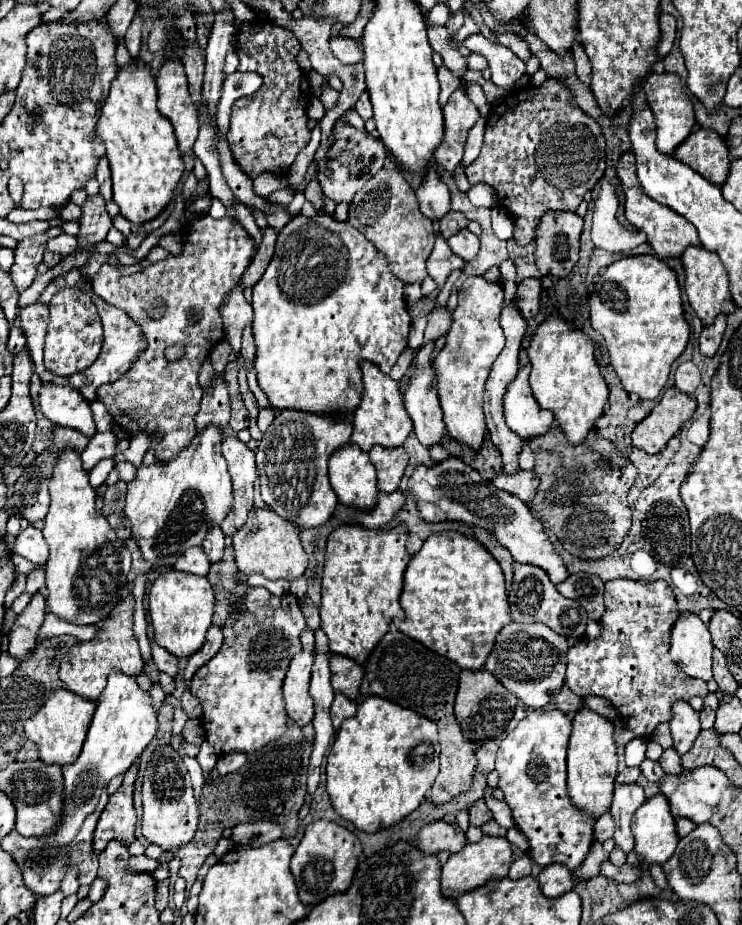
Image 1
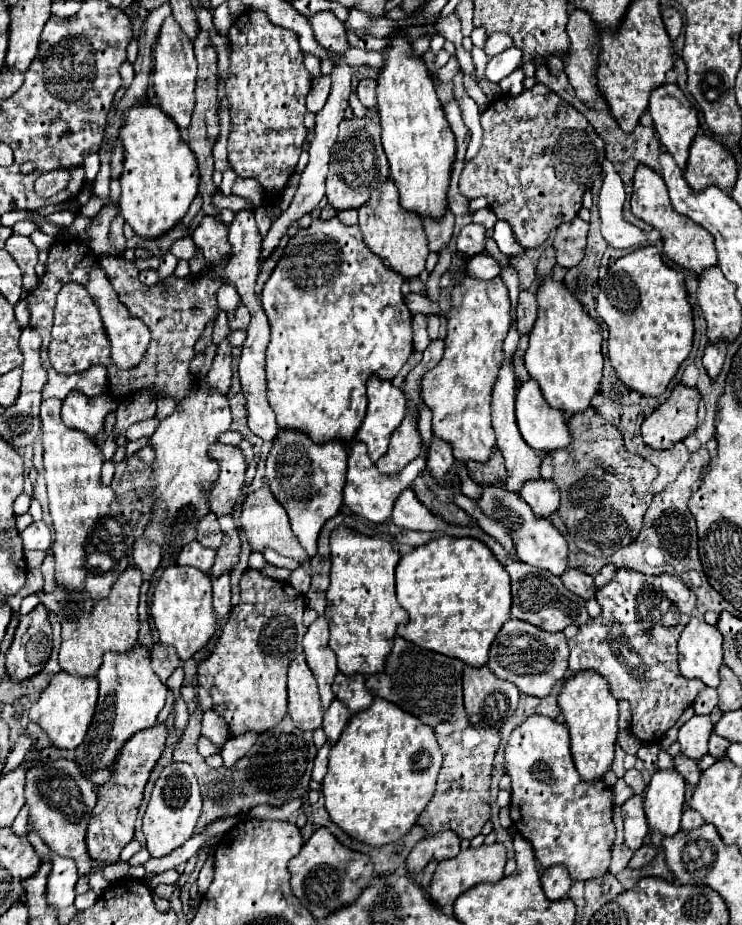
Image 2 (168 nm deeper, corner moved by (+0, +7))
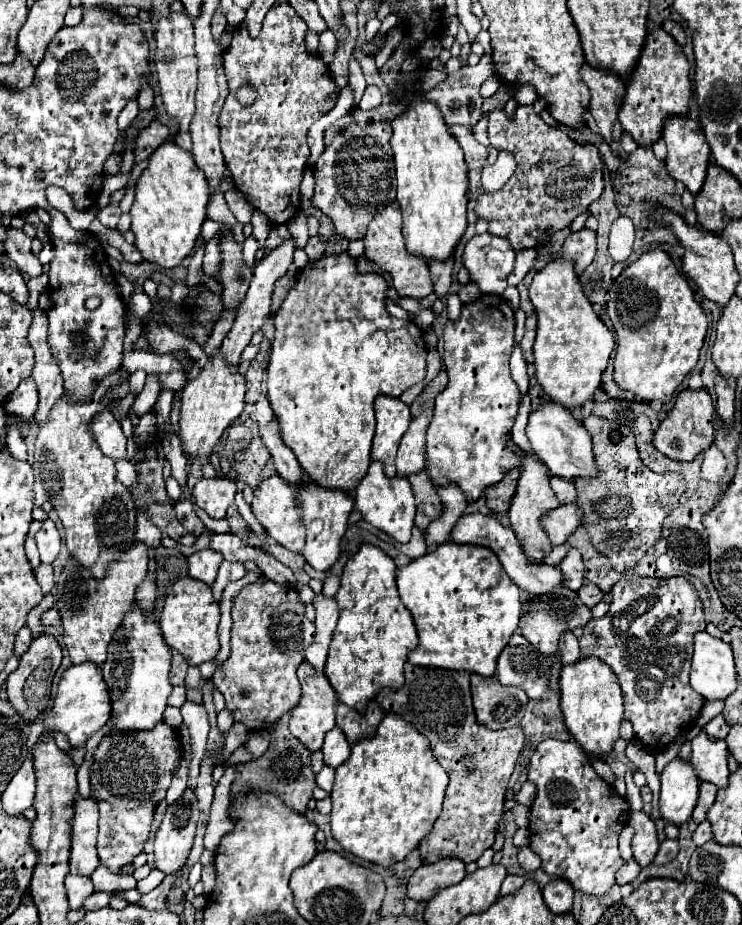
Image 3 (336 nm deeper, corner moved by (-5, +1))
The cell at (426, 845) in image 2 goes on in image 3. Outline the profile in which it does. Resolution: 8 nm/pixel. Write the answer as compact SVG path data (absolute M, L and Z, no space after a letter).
M445 857L437 863L423 863L407 883L407 897L429 901L439 889L455 885L465 877L465 863L457 857Z

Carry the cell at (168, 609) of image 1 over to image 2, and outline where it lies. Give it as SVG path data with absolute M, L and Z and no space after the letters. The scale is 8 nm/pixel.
M168 567L162 573L162 579L158 581L150 615L154 621L154 627L158 629L160 641L164 645L176 647L182 661L188 661L194 653L198 653L214 635L216 631L216 619L214 619L214 607L212 607L212 583L210 577L194 567Z

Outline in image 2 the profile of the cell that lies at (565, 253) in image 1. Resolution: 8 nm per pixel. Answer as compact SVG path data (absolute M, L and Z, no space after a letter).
M580 217L572 219L570 223L562 223L558 227L554 237L554 249L560 267L570 269L582 261L586 249L586 233L588 233L588 223L582 221Z

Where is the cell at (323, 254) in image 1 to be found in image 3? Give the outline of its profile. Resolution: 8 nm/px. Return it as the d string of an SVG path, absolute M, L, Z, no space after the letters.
M325 253L317 261L307 261L307 265L299 271L297 283L289 289L287 297L283 299L279 311L273 317L273 321L275 321L275 341L271 345L271 355L269 355L269 365L267 365L267 393L269 393L271 407L273 407L275 415L279 417L281 435L283 435L285 445L295 453L297 461L311 475L311 479L315 479L323 487L345 489L345 491L351 491L351 489L357 487L357 483L363 479L363 475L367 473L367 467L371 463L369 451L371 451L371 439L374 437L376 427L375 397L377 395L399 397L405 389L419 383L425 377L425 355L427 355L421 329L413 321L401 321L401 319L389 315L389 311L385 307L387 287L389 287L385 277L379 275L379 273L359 273L357 271L357 261L359 259L351 257L349 253L339 253L339 255Z

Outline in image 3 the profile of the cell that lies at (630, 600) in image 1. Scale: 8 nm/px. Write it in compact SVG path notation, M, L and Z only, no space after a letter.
M625 575L613 585L613 603L605 617L591 619L583 627L583 637L579 639L581 659L597 657L607 663L619 679L625 699L625 719L633 723L635 737L653 751L663 749L677 739L695 719L703 707L703 697L695 693L689 685L689 669L693 657L693 635L705 629L701 599L697 589L685 577L653 579L639 575Z

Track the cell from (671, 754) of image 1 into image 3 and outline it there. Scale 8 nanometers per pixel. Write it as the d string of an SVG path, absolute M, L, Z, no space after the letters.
M701 781L701 785L699 785L699 801L697 801L695 811L693 811L693 819L695 819L697 823L701 823L701 821L705 819L707 809L709 809L709 807L713 805L713 801L715 801L715 793L717 793L717 787L715 787L715 785L711 785L711 783L707 783L707 781Z

